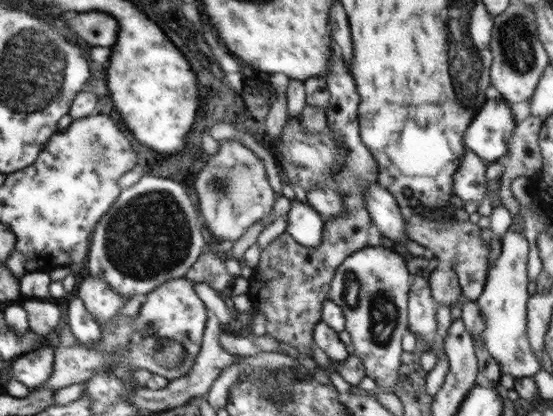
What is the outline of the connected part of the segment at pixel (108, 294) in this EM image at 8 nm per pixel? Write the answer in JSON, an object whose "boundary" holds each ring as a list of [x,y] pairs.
{"boundary":[[[90,276],[79,283],[76,292],[92,318],[100,324],[116,317],[119,310],[128,303],[128,298],[118,296],[104,280]]]}

